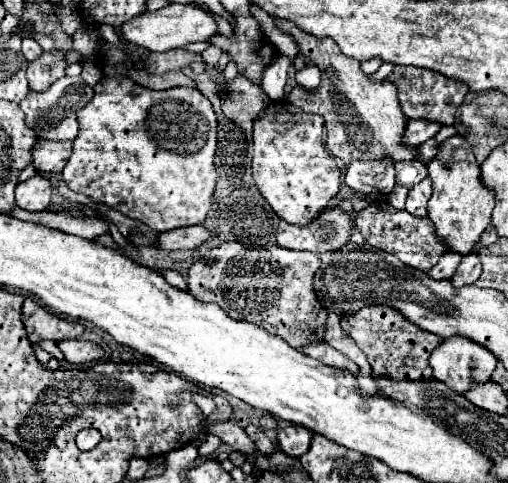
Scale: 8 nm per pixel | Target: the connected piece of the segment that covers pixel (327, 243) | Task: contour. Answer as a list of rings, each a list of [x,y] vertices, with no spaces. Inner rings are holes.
[[[345,200],[339,208],[325,210],[325,214],[321,214],[321,218],[307,228],[289,226],[285,220],[281,220],[277,244],[287,250],[307,250],[313,254],[339,250],[347,244],[353,218],[355,214],[351,212],[351,204]]]

